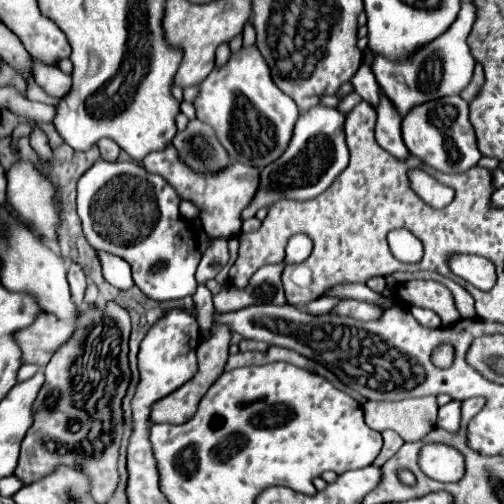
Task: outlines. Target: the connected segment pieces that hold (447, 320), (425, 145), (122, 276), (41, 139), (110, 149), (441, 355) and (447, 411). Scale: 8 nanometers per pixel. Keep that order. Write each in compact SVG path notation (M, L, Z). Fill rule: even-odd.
M410 280L406 284L400 284L396 296L402 306L408 308L420 306L420 308L434 310L442 318L444 328L460 320L460 312L456 310L452 292L446 286L436 284L432 280Z
M446 96L414 106L402 120L402 138L412 156L444 174L462 174L482 158L474 126L468 120L468 102L460 96Z
M98 252L98 256L102 262L102 274L112 286L116 286L120 290L128 290L134 286L130 266L122 258L114 258L108 252Z
M34 128L34 132L30 134L30 144L38 152L40 158L46 158L46 160L52 158L52 150L48 146L48 136L40 128Z
M102 138L102 140L98 142L98 146L100 146L102 160L116 162L116 158L118 158L118 154L120 154L120 146L118 146L114 140L110 140L110 138Z
M438 346L434 352L432 352L432 362L438 366L438 368L450 368L450 364L454 362L454 348L452 346Z
M450 400L438 410L436 425L457 432L460 428L462 402Z

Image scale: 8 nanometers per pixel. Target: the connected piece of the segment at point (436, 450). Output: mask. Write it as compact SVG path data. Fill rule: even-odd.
M440 442L422 444L418 452L418 466L426 476L438 482L456 482L464 474L462 454L454 446Z

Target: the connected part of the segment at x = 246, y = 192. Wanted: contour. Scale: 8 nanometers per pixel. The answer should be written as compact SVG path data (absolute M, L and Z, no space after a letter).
M168 144L160 152L152 152L142 160L142 164L150 174L160 174L162 178L166 178L182 200L190 200L200 210L198 220L202 224L202 230L210 238L232 238L240 234L240 228L242 228L240 214L246 208L246 204L252 200L258 188L258 172L260 172L258 168L246 166L240 162L230 162L226 168L216 170L212 174L196 172L182 162L174 144Z

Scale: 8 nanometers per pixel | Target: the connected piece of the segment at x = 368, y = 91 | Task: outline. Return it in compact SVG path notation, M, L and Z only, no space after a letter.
M366 64L360 66L360 70L352 76L352 86L354 92L358 92L366 102L370 102L372 106L378 104L378 84L374 80L374 74L370 68L366 68Z

